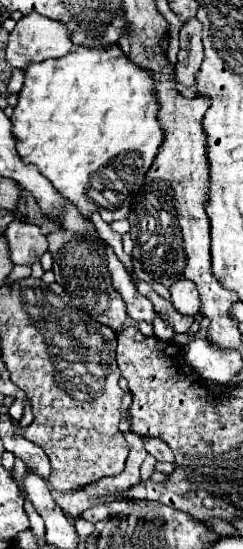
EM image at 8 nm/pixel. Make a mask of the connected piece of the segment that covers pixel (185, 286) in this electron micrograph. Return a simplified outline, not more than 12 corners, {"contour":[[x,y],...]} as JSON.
{"contour":[[178,280],[170,286],[172,306],[182,316],[200,312],[194,282]]}

